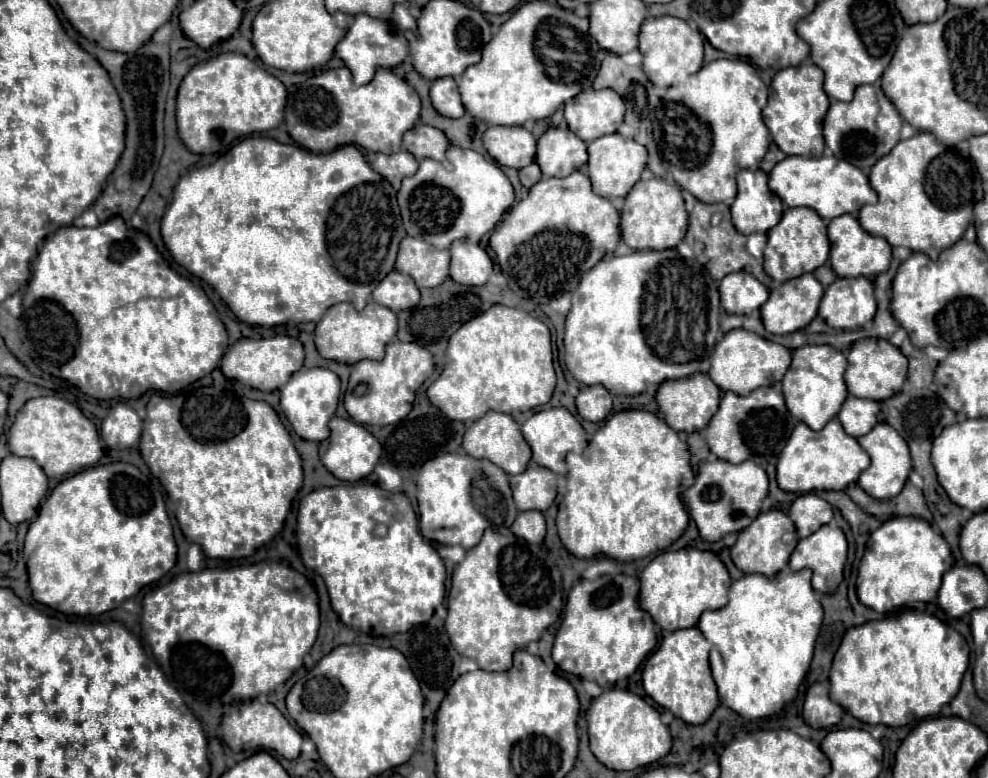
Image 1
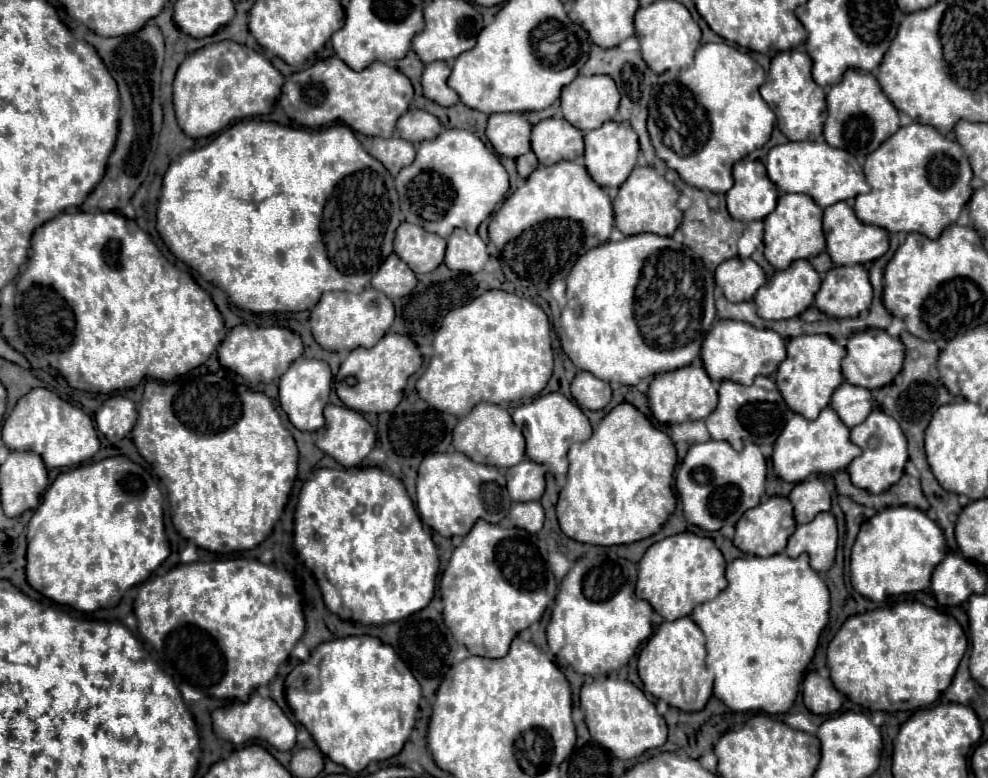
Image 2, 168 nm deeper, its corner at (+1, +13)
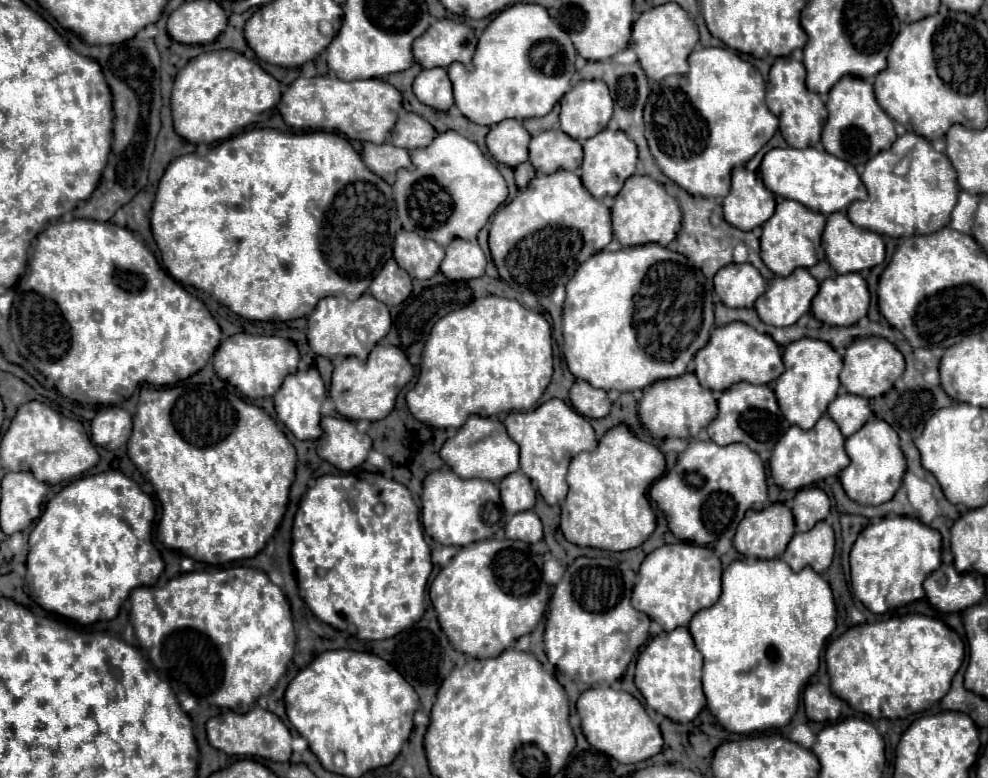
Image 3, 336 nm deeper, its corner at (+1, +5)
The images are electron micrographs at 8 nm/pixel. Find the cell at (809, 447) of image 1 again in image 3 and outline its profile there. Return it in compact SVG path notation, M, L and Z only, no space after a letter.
M824 414L812 430L790 426L782 434L770 458L770 474L780 488L800 490L828 476L836 476L842 468L846 468L846 464L850 464L850 458L846 456L846 450L844 450L844 436L840 428L834 424L834 420L830 420L830 416Z

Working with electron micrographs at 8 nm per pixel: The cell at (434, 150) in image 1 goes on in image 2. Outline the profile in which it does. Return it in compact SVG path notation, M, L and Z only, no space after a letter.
M410 108L396 124L396 132L400 138L418 144L422 140L434 140L442 132L442 124L436 116L426 110Z

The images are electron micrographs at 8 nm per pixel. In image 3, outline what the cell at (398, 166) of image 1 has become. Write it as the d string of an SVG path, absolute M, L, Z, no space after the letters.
M364 142L362 160L376 176L386 180L388 184L394 184L394 176L398 168L410 168L408 152L390 142L384 142L384 144Z

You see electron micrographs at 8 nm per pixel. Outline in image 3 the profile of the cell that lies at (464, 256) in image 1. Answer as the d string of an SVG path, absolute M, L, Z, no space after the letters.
M452 240L446 248L446 258L440 264L440 272L448 280L472 280L484 276L486 256L478 242Z

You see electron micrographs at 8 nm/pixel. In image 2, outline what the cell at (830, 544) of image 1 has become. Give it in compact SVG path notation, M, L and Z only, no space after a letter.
M820 512L810 524L802 524L790 536L786 554L790 558L798 558L808 552L810 566L816 572L828 572L836 558L838 546L838 526L836 518L830 512Z

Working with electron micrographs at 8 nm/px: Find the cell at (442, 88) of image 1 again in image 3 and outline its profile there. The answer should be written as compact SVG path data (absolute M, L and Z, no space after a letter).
M444 68L422 70L416 76L412 88L414 88L416 98L426 106L432 106L436 110L450 110L454 106L452 84Z

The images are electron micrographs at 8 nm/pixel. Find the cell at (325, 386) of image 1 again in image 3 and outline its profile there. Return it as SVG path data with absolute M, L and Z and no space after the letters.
M316 370L306 372L294 372L286 376L282 388L274 394L274 406L278 420L286 424L286 428L298 438L298 440L316 440L322 434L320 428L320 406L324 402L324 382Z

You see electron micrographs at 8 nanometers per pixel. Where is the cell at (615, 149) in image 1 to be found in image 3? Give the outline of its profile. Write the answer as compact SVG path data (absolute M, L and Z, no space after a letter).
M606 128L584 142L584 162L580 166L582 184L598 200L604 196L616 196L624 180L636 172L636 160L638 160L636 144L622 130L614 132Z

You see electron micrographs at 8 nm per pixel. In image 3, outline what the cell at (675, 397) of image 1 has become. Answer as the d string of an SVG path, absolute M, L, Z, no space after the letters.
M686 372L674 380L654 382L650 388L644 388L644 396L638 402L640 422L652 438L696 438L700 428L708 426L716 414L718 406L714 394L702 388L692 372Z

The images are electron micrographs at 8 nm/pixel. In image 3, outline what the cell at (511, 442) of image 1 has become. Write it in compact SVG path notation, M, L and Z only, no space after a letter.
M470 416L466 424L456 432L456 436L448 438L440 450L440 458L460 476L460 478L482 478L490 482L502 480L510 472L518 470L518 444L506 436L506 428L502 422L492 418Z

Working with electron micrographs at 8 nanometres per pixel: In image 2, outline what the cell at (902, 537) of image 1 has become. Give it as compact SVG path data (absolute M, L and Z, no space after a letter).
M910 506L886 508L866 520L858 532L850 556L850 582L854 590L872 602L926 590L934 568L944 560L946 552L944 532L926 512Z

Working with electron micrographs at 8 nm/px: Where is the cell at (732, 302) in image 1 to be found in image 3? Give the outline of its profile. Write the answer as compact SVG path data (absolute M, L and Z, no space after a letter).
M748 262L728 264L716 272L714 292L728 308L752 308L754 300L766 292L766 280Z

